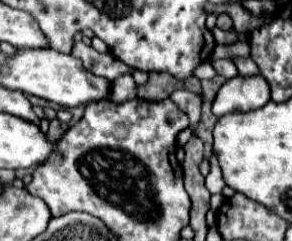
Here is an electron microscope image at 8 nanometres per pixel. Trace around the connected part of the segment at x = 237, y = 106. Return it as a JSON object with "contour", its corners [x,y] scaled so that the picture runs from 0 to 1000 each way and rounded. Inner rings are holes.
{"contour":[[[805,315],[777,332],[736,398],[729,473],[743,490],[791,465],[860,465],[921,423],[921,349],[880,315]]]}

